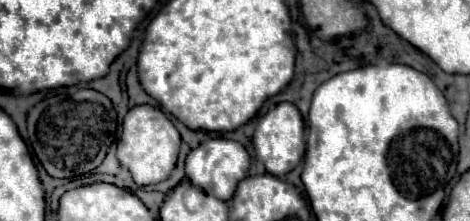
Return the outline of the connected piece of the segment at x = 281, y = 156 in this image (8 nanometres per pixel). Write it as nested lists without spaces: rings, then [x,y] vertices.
[[[278,103],[272,111],[268,111],[260,119],[252,141],[254,141],[256,159],[260,163],[264,163],[268,173],[272,173],[276,177],[288,175],[300,163],[300,159],[304,157],[304,149],[306,149],[306,145],[304,145],[304,121],[302,121],[302,115],[296,109],[296,105]]]

